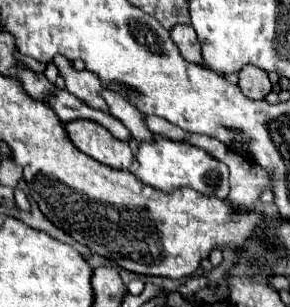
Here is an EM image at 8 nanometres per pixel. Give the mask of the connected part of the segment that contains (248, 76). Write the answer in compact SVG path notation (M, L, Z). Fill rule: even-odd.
M245 65L239 71L239 89L249 99L263 99L271 91L271 81L263 69L255 65Z

